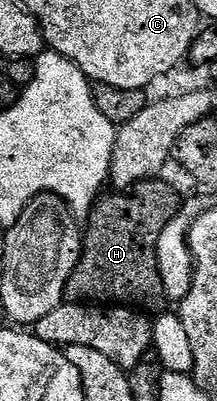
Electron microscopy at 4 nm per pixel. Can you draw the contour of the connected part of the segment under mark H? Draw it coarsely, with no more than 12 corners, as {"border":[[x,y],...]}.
{"border":[[164,180],[92,206],[65,302],[169,308],[158,239],[182,196]]}

